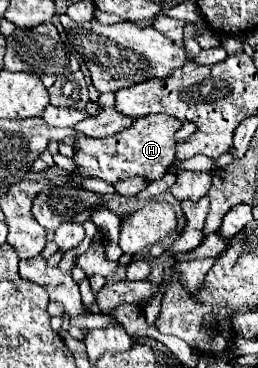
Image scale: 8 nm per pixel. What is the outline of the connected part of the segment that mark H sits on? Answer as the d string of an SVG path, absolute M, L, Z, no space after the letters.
M148 114L144 118L136 118L128 130L118 132L108 138L80 138L74 144L78 170L74 174L94 176L106 180L110 184L132 176L144 176L146 180L158 180L168 172L168 164L174 158L174 134L180 130L182 122L176 122L174 116L168 114Z

